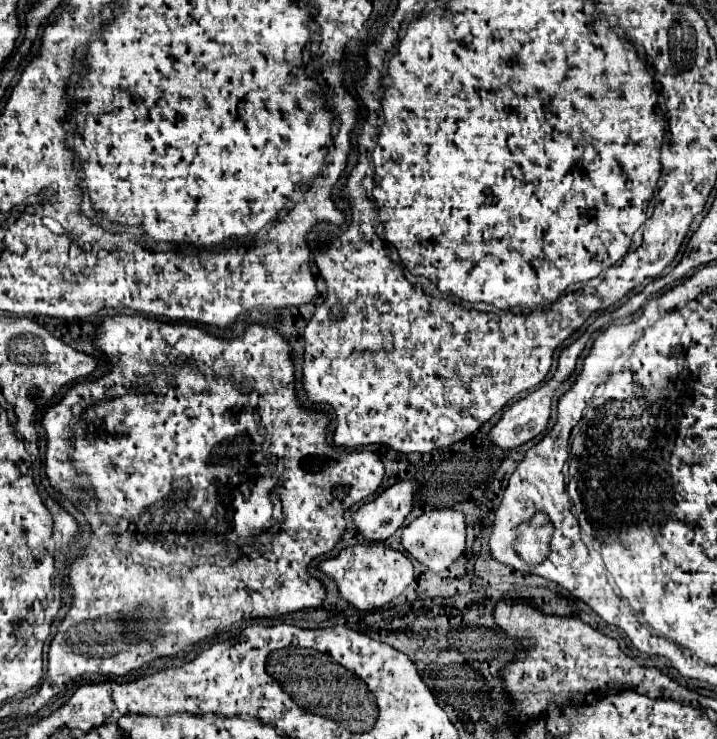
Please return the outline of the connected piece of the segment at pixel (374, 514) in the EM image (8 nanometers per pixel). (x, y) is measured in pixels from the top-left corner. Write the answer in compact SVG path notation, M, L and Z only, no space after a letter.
M403 480L385 488L373 502L363 504L353 514L357 532L369 542L385 542L393 536L411 512L415 488L417 482Z

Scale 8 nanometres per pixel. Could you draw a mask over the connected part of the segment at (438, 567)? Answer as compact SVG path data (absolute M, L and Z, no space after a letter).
M443 508L443 510L427 510L419 518L415 518L409 526L403 528L401 546L409 556L419 560L431 572L447 570L465 550L465 516L461 512Z

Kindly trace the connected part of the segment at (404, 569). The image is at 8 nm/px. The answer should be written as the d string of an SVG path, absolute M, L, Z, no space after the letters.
M383 544L345 548L335 558L323 560L319 564L319 570L323 574L327 574L329 578L333 578L333 582L337 584L339 596L345 602L349 602L351 606L355 606L357 610L377 610L377 608L383 608L393 598L403 594L403 590L415 578L411 560L403 552L399 552L399 550L391 548L391 546L383 546Z

